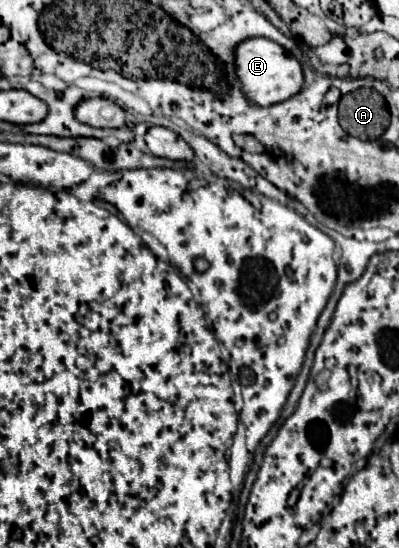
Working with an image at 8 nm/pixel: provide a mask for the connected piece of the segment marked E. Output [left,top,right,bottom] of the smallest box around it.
[234,38,304,106]

